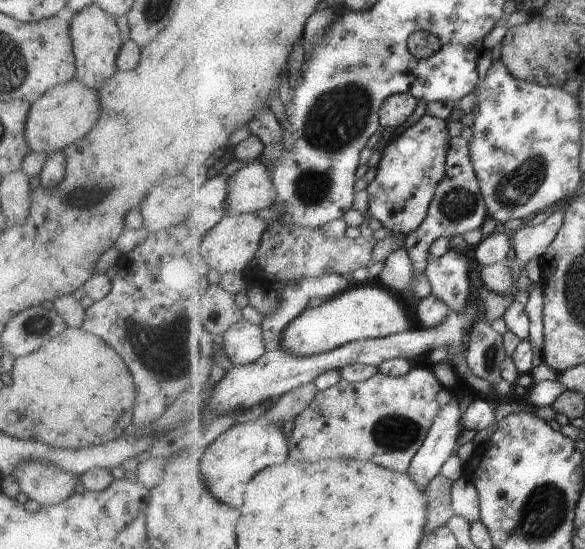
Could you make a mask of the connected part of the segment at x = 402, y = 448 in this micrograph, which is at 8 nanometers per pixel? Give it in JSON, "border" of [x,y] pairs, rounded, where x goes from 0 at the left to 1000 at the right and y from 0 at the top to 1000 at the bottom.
{"border":[[[733,663],[709,665],[697,681],[674,687],[658,679],[641,681],[622,696],[600,698],[583,690],[573,701],[544,712],[544,721],[504,761],[494,794],[494,838],[540,842],[550,834],[581,834],[643,842],[667,856],[697,862],[708,831],[720,820],[738,780],[742,761],[756,741],[749,736],[752,710],[762,707],[742,683]]]}

